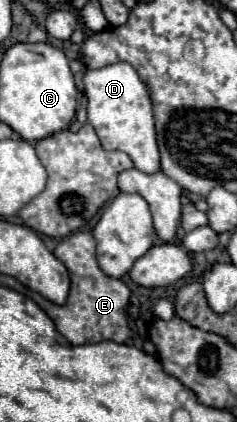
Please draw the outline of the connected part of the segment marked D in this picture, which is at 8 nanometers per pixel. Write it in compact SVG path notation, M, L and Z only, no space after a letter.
M115 62L103 68L95 68L95 70L87 68L83 76L83 86L87 94L87 122L93 126L95 134L99 136L101 146L105 150L121 150L129 154L137 170L143 170L147 174L151 174L151 170L159 170L159 148L157 148L157 138L155 138L155 120L153 120L149 90L141 82L133 66L127 62Z

